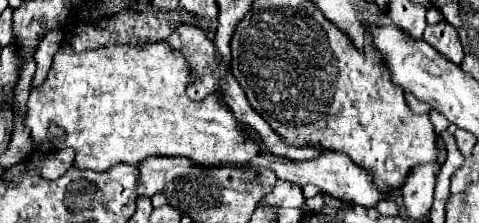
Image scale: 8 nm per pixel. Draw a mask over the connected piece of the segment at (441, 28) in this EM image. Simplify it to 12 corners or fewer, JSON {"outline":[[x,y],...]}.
{"outline":[[447,21],[429,25],[423,39],[459,65],[463,47]]}

